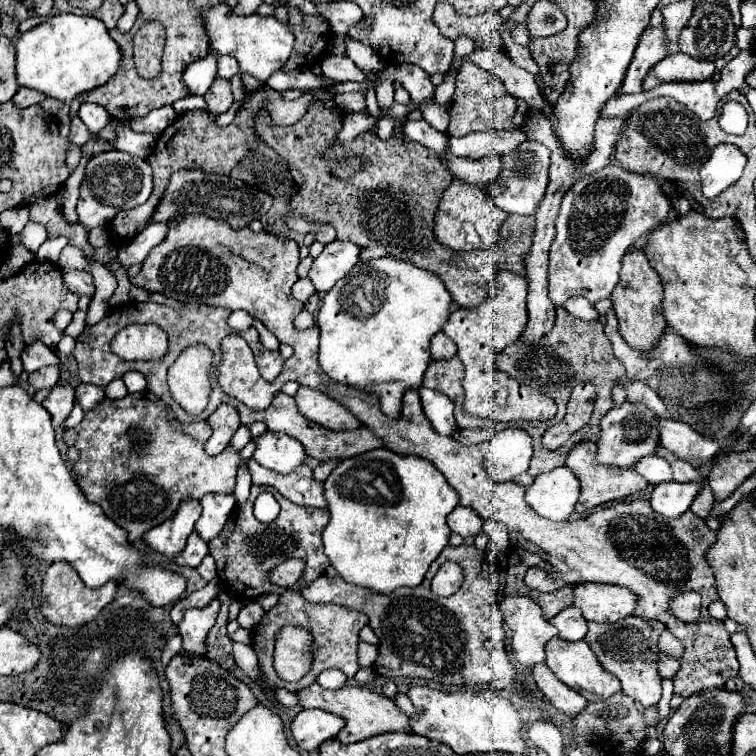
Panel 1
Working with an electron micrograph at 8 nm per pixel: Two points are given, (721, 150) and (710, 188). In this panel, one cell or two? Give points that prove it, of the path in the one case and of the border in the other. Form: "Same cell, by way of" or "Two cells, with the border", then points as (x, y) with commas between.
Same cell, by way of (713, 187)

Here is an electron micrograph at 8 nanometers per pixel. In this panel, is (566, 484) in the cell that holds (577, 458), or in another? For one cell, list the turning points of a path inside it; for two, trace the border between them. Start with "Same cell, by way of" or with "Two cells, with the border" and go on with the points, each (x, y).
Two cells, with the border (565, 466), (568, 467), (568, 469), (570, 469), (572, 473), (576, 474), (577, 480), (580, 482), (580, 496), (576, 506), (576, 515)

